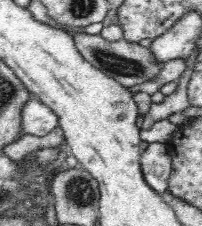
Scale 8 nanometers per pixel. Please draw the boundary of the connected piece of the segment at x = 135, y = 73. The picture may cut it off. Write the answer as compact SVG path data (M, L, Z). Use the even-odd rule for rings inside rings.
M78 34L74 36L75 47L81 52L86 62L95 65L105 76L119 81L125 88L139 86L141 83L152 81L158 77L163 63L153 57L150 48L143 48L138 43L126 39L109 42L100 35Z

